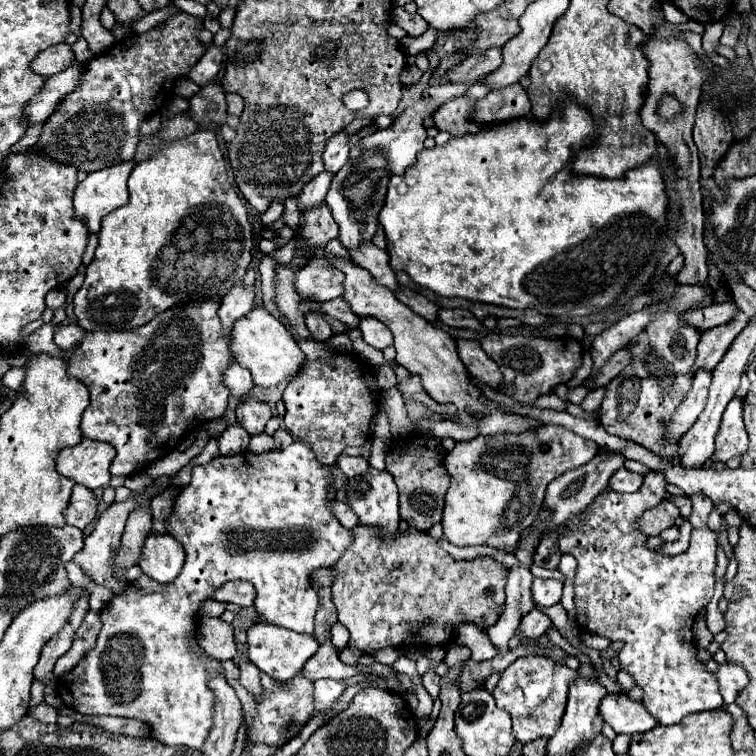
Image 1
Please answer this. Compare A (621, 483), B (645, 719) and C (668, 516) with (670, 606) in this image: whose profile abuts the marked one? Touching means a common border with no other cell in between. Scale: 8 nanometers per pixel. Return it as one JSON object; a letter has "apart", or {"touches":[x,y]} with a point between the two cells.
{"A":{"touches":[627,492]},"B":{"touches":[649,712]},"C":{"touches":[641,515]}}

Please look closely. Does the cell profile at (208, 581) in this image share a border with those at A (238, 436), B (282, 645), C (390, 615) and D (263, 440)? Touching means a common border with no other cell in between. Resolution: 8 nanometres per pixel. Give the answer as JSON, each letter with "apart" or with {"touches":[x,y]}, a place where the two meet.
{"A":{"touches":[232,455]},"B":{"touches":[286,627]},"C":{"touches":[345,549]},"D":{"touches":[262,452]}}

